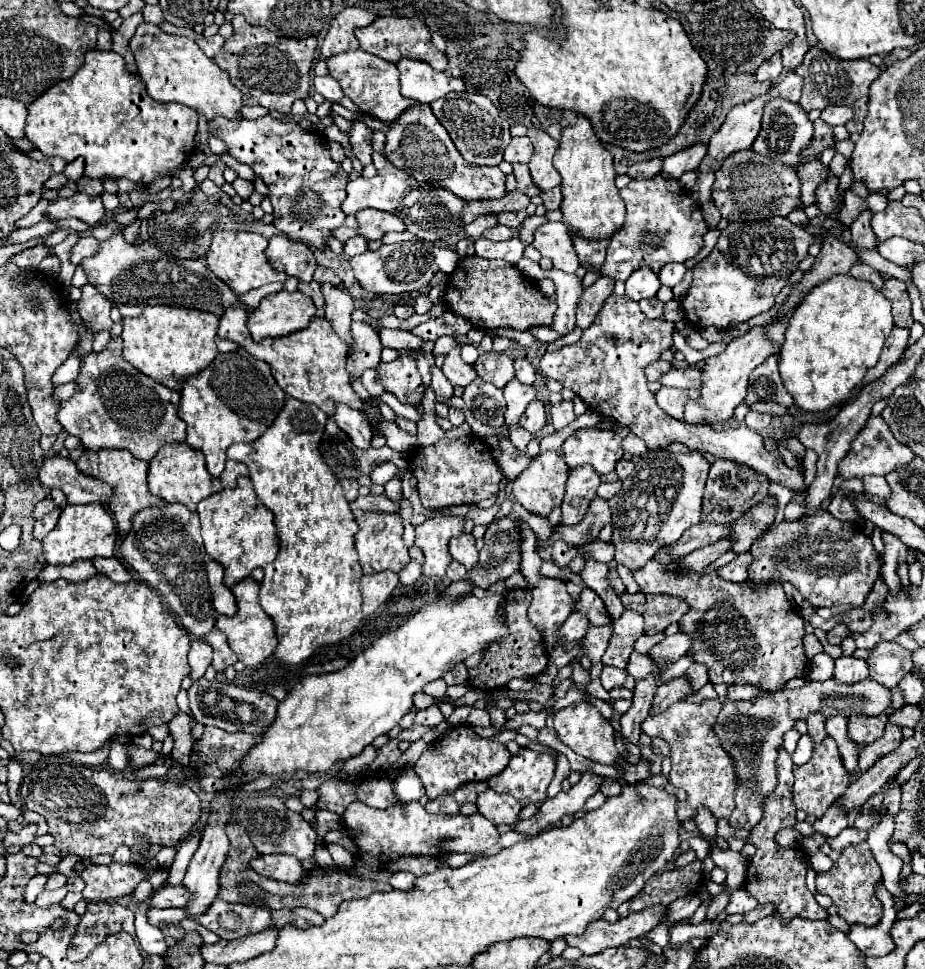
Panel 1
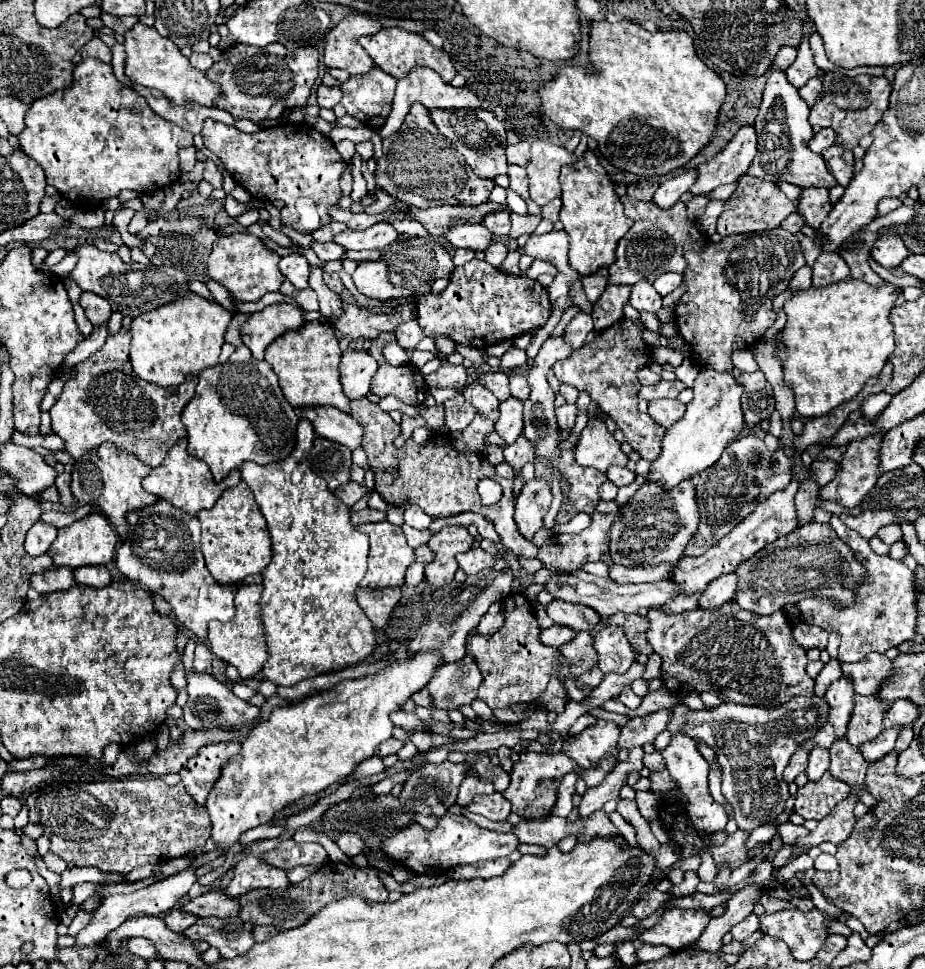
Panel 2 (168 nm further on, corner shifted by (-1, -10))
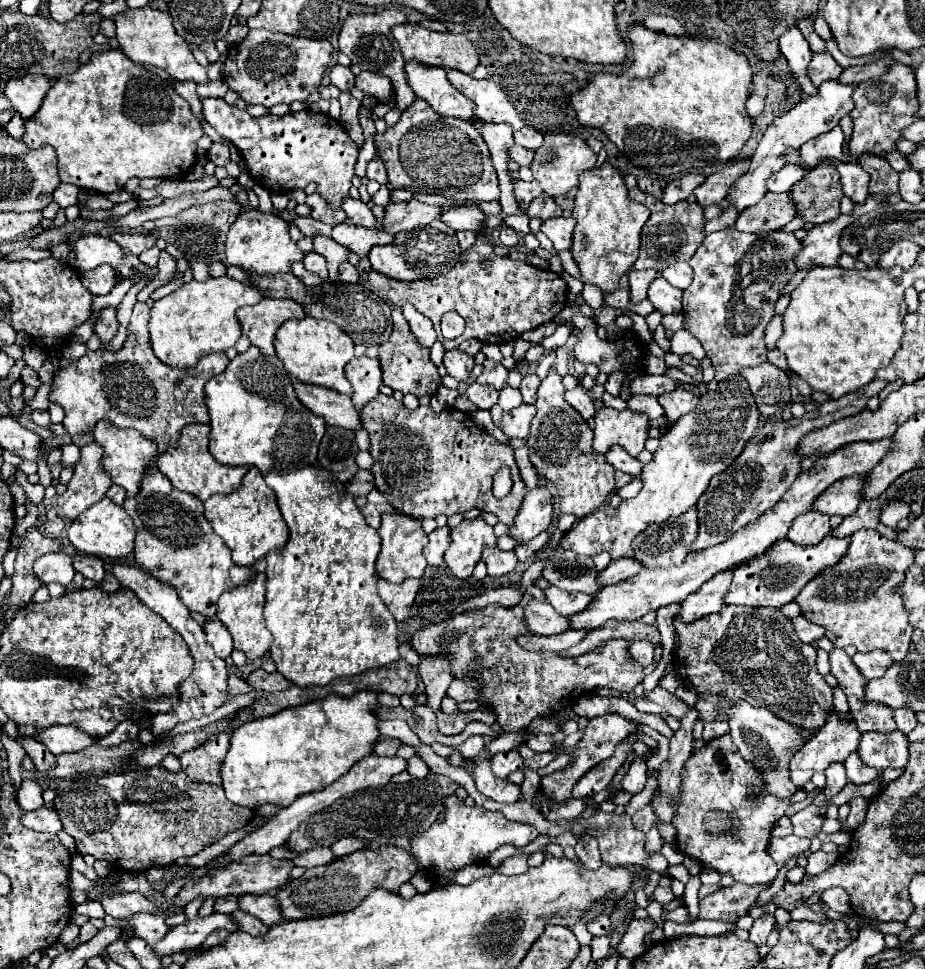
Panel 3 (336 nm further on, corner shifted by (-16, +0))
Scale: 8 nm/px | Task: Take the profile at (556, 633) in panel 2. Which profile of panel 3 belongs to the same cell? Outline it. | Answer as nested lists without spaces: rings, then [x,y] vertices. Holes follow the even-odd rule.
[[[532,600],[526,604],[524,618],[528,630],[542,636],[552,636],[568,630],[568,618],[558,614],[550,604],[540,600]]]

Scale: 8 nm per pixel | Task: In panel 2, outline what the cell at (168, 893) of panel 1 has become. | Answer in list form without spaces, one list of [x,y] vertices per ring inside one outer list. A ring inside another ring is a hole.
[[[213,890],[213,892],[207,892],[207,894],[201,894],[193,900],[189,900],[187,904],[181,904],[179,910],[183,912],[189,912],[197,918],[203,918],[203,916],[217,916],[217,918],[229,918],[231,914],[237,916],[237,910],[239,910],[239,902],[229,896],[225,896],[225,892],[221,890]]]

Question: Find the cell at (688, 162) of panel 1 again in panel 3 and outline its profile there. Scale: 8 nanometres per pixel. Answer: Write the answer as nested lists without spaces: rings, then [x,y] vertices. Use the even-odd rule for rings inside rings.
[[[686,172],[686,174],[682,174],[682,176],[678,176],[678,178],[674,178],[674,180],[670,180],[668,184],[666,184],[666,188],[664,188],[664,194],[662,194],[662,202],[664,204],[676,204],[676,202],[680,202],[680,200],[686,200],[690,194],[692,194],[692,190],[696,188],[696,186],[700,186],[704,182],[704,176],[702,174],[696,174],[696,172]]]

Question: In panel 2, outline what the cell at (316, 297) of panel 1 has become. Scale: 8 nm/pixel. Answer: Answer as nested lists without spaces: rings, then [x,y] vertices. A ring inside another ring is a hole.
[[[289,280],[283,282],[281,286],[281,292],[289,298],[293,298],[303,310],[319,310],[319,302],[317,302],[317,294],[311,290],[311,288],[305,288],[305,290],[297,290],[293,288],[293,284],[289,284]]]

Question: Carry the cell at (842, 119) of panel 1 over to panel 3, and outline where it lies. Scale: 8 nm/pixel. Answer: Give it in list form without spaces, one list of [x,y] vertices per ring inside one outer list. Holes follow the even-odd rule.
[[[840,126],[812,138],[812,142],[806,142],[804,146],[800,146],[800,158],[802,158],[800,166],[812,168],[812,166],[820,164],[820,160],[824,160],[824,158],[842,160],[842,156],[844,156],[842,154],[842,142],[844,142],[844,132]]]

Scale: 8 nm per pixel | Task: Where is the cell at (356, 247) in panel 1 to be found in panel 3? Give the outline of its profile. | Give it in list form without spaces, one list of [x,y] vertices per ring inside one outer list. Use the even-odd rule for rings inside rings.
[[[296,216],[292,222],[298,226],[298,230],[300,230],[304,236],[314,236],[314,234],[330,236],[330,226],[318,222],[318,220],[314,220],[314,218],[302,218],[302,216]]]

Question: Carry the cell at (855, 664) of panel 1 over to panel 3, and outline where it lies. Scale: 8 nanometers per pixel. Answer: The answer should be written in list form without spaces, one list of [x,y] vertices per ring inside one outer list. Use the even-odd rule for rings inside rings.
[[[838,714],[828,718],[828,724],[792,756],[790,762],[790,780],[796,790],[804,790],[806,782],[810,782],[816,770],[826,770],[832,762],[844,762],[848,754],[852,754],[858,746],[860,732],[856,730],[856,722],[848,720],[840,724]]]

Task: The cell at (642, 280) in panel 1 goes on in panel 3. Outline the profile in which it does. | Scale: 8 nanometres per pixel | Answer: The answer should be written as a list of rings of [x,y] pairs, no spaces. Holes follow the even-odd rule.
[[[662,276],[656,278],[656,282],[648,288],[648,300],[652,302],[654,310],[662,314],[678,314],[682,312],[682,292],[674,286],[670,286]]]

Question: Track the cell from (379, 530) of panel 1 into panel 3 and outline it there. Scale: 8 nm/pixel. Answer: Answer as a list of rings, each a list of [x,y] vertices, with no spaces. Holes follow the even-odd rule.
[[[384,514],[378,534],[382,538],[382,548],[376,560],[378,576],[394,584],[404,582],[406,578],[422,578],[426,568],[426,558],[422,554],[422,548],[428,544],[428,534],[422,530],[422,522],[406,514]]]

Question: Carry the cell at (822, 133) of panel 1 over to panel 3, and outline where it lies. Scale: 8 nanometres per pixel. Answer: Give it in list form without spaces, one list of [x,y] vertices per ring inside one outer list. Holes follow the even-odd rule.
[[[862,154],[860,166],[870,174],[870,192],[898,194],[898,172],[878,156]]]

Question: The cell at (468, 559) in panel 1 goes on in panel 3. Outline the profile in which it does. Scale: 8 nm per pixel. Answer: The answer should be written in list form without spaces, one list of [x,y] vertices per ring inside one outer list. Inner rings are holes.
[[[490,546],[484,548],[482,560],[486,562],[488,574],[492,578],[502,578],[502,576],[510,574],[518,564],[518,558],[514,552],[502,552],[500,548],[490,548]]]

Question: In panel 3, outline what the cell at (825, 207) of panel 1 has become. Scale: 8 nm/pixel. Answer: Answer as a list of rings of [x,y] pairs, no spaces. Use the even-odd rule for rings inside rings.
[[[834,160],[820,162],[790,190],[790,198],[796,204],[796,212],[804,222],[824,224],[840,216],[842,200],[840,174],[834,168]]]

